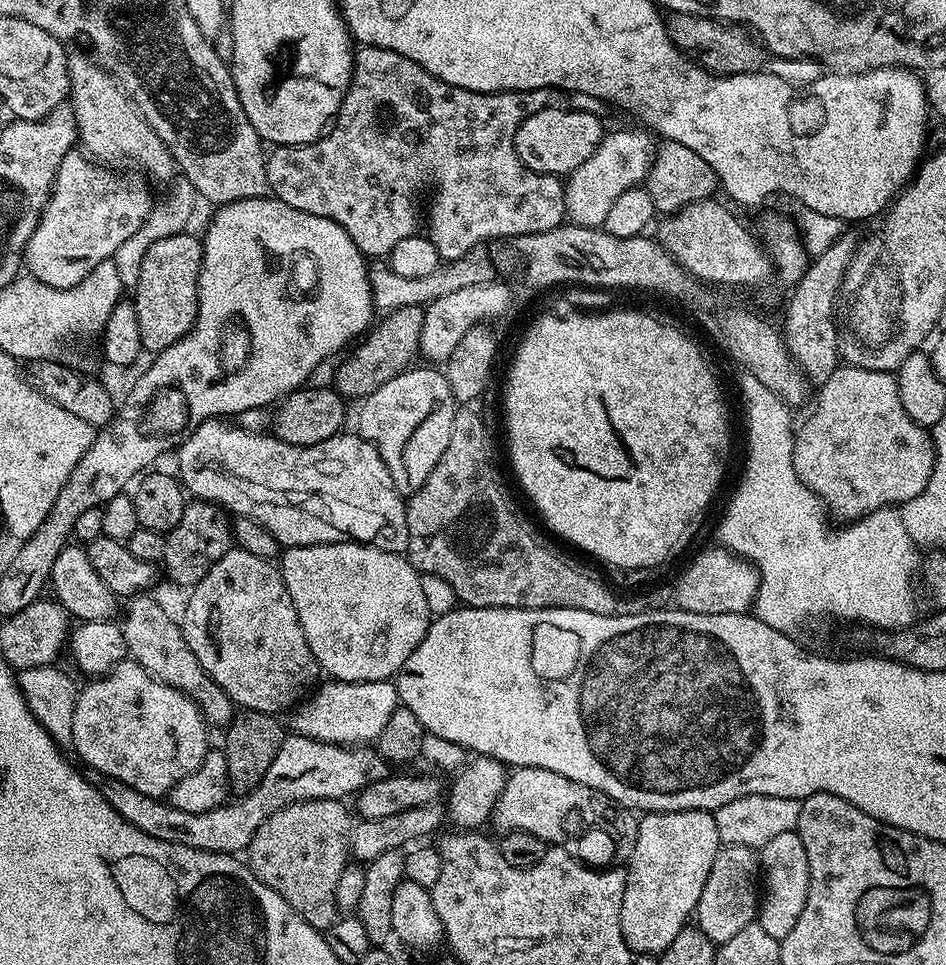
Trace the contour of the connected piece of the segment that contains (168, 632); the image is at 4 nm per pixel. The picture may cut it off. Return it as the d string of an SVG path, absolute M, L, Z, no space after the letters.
M137 594L127 601L128 609L124 612L122 627L124 641L128 647L127 655L139 662L147 672L151 672L157 680L174 686L179 692L184 692L200 707L200 712L209 725L227 725L234 715L232 699L202 670L202 662L194 658L194 650L184 637L183 627L172 621L172 616L152 597L152 594Z

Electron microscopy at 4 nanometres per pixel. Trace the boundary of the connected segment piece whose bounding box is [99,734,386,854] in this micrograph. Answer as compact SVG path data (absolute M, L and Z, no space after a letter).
M292 734L284 739L278 754L274 754L274 762L270 762L270 770L266 770L266 778L262 778L254 791L245 792L236 801L225 802L202 814L186 814L186 810L178 810L163 799L142 794L117 780L105 779L99 790L126 822L138 826L138 830L150 834L150 838L207 852L240 854L247 849L258 826L288 804L299 800L344 800L348 795L359 794L368 784L378 782L385 775L386 761L375 747L331 744Z

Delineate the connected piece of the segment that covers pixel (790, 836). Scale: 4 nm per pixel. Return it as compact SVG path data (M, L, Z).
M793 830L778 834L766 846L759 849L758 859L762 869L762 895L758 900L758 922L770 938L782 941L786 934L798 922L802 915L802 906L806 906L808 893L808 863L806 850L802 847L802 838Z

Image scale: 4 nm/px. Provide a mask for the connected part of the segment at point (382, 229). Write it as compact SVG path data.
M366 44L355 49L352 61L352 81L330 130L325 131L324 135L312 144L285 144L273 147L267 153L266 178L268 179L268 187L271 195L275 196L277 200L286 202L286 206L294 206L294 210L306 210L306 214L318 214L318 218L330 218L330 222L338 222L338 226L342 226L342 230L346 230L346 234L350 234L354 246L358 246L358 250L368 258L387 258L394 250L394 246L398 246L398 242L402 242L402 238L417 235L416 199L419 198L420 192L429 188L432 191L432 209L428 212L426 235L434 242L441 261L457 260L470 252L477 251L481 246L484 246L480 244L486 243L487 240L503 242L522 234L542 234L546 230L554 230L558 225L565 223L565 181L559 176L543 176L540 172L530 170L520 161L516 153L516 131L521 122L538 110L563 108L565 104L565 93L558 88L535 88L529 92L471 92L465 88L455 88L454 85L430 74L418 62L414 62L394 50Z

